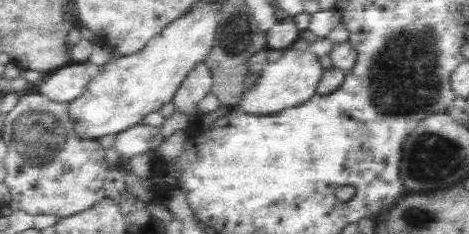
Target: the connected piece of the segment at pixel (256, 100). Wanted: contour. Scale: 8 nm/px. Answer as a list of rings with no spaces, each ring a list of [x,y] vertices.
[[[290,46],[281,50],[280,59],[266,63],[256,83],[244,91],[244,101],[239,107],[250,113],[276,113],[281,109],[300,105],[317,94],[317,85],[325,72],[320,57],[308,47]]]

